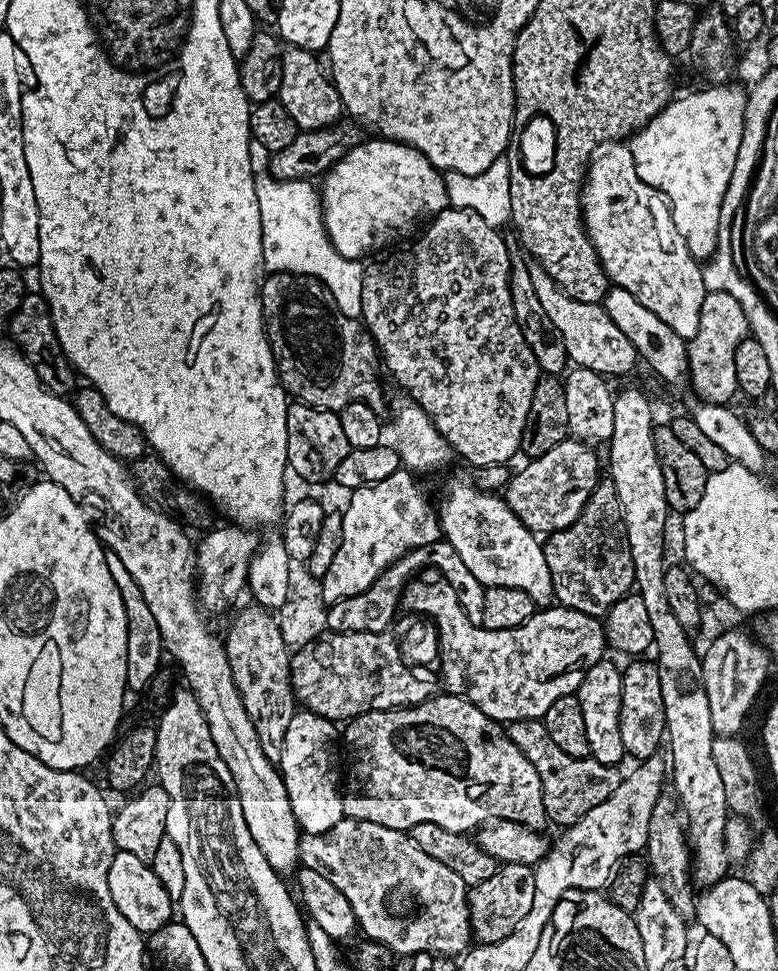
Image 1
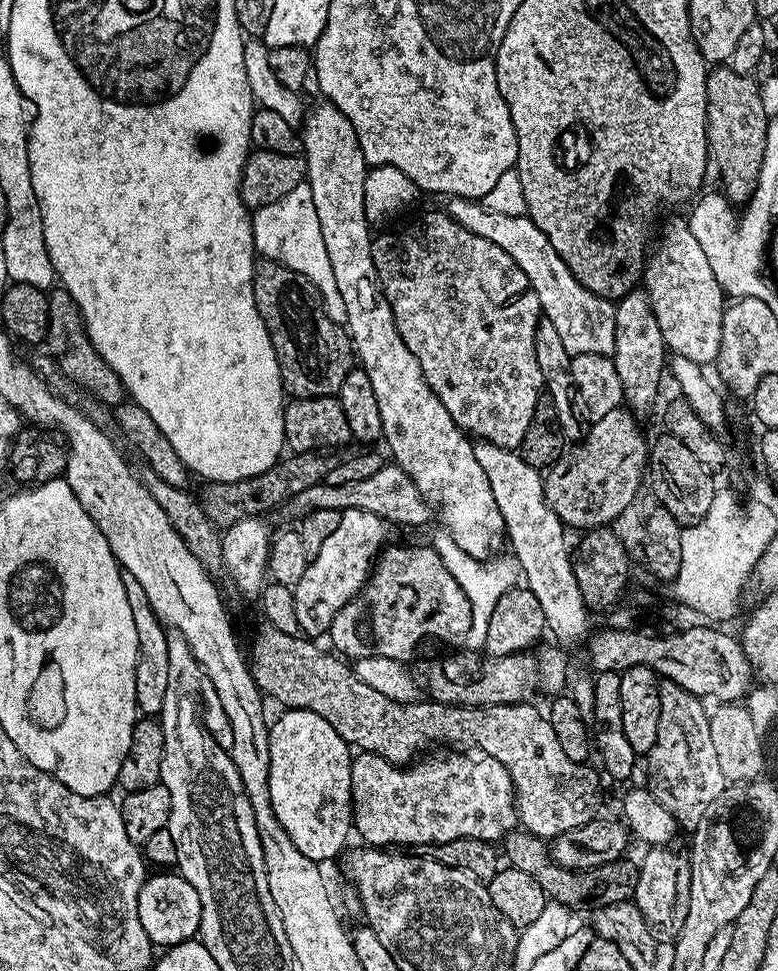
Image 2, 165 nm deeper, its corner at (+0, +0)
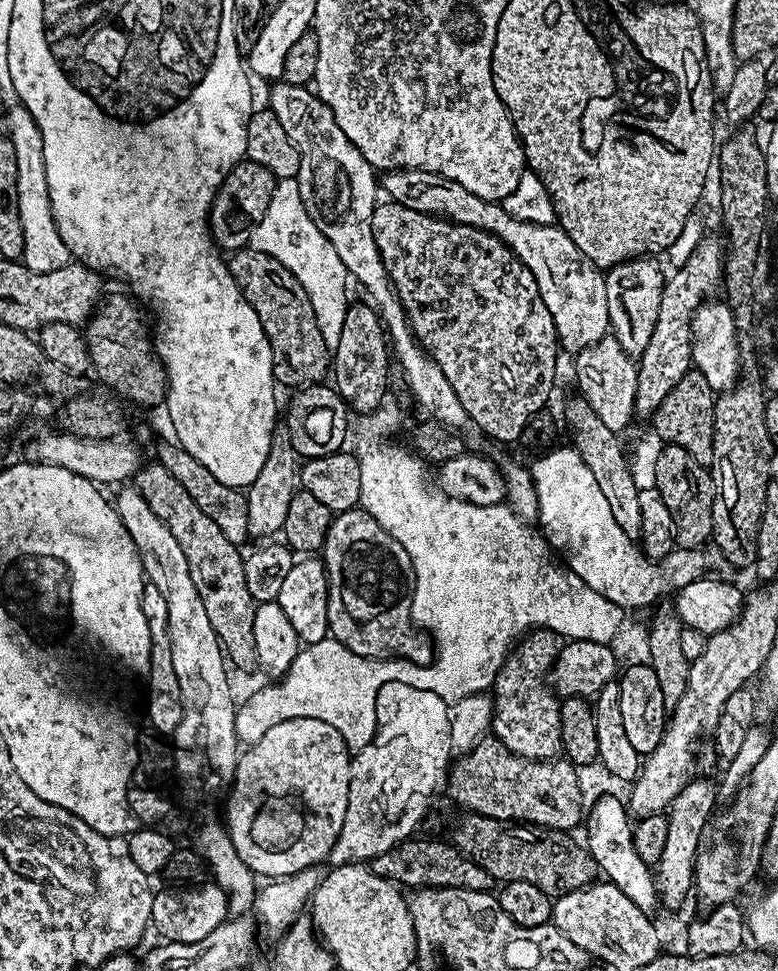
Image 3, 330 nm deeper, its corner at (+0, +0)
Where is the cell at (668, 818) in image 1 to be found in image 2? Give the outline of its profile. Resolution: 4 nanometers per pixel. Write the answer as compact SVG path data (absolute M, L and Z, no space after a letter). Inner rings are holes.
M673 680L661 683L658 738L654 738L654 746L646 753L646 787L680 826L696 825L710 802L723 792L726 785L718 754L710 739L710 712L707 707L704 709L704 704L701 697L690 694Z

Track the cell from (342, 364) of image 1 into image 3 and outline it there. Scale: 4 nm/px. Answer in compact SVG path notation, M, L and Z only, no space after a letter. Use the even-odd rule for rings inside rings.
M251 246L235 249L227 262L234 282L238 282L246 302L250 302L254 314L258 314L262 330L266 330L277 385L284 387L285 384L288 390L299 390L321 383L329 375L332 352L326 338L322 338L322 330L318 330L318 318L314 318L314 306L310 306L302 282L298 282L282 262Z

